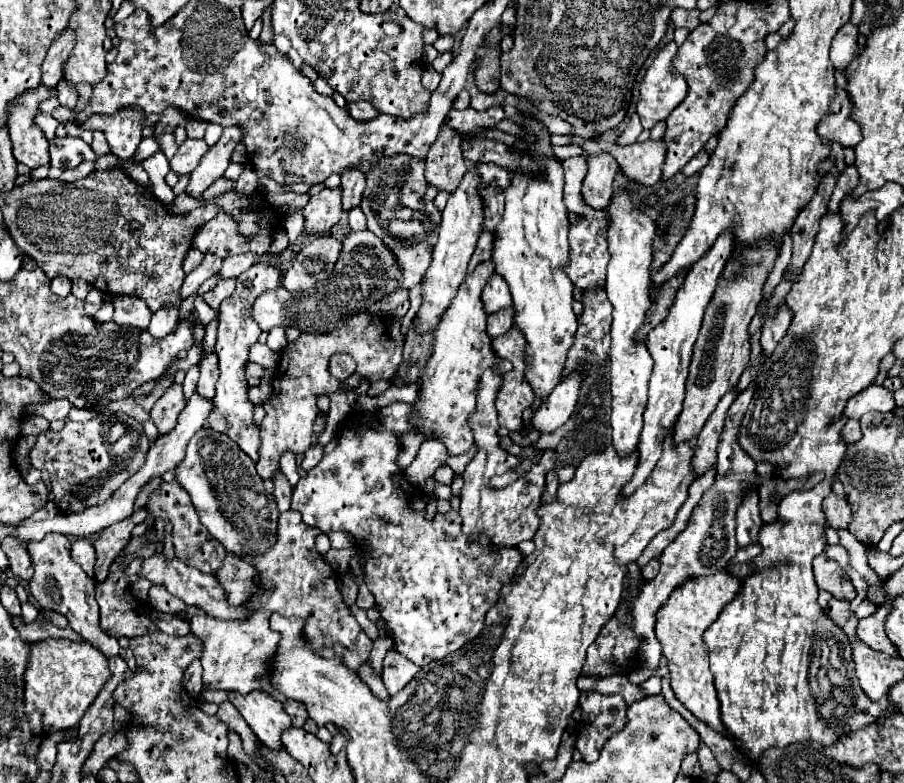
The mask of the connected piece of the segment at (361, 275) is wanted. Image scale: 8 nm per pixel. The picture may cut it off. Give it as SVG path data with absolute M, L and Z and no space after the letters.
M370 230L352 232L344 240L340 260L336 262L332 278L318 282L318 286L312 286L306 292L288 292L286 288L264 292L254 302L250 316L254 316L262 332L272 330L274 326L294 326L300 332L310 334L334 332L334 328L340 328L350 316L366 312L366 308L370 308L382 296L396 290L396 278L400 272L396 264L392 264L392 260L394 258L390 250Z

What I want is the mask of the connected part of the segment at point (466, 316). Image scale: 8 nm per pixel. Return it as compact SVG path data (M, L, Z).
M480 262L472 274L460 284L456 298L444 312L438 328L434 330L434 346L430 360L420 372L420 392L414 402L414 428L420 434L440 440L448 454L462 454L474 444L470 432L470 412L474 412L474 388L478 388L478 376L488 368L498 368L500 372L510 372L512 364L502 360L492 350L492 340L486 334L486 312L480 300L486 280L494 274L494 262Z

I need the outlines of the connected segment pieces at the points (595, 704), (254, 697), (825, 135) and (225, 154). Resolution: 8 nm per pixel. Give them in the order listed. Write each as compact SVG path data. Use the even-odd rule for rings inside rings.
M582 692L578 706L582 708L582 722L576 732L576 750L584 762L594 762L606 740L626 726L628 704L618 694Z
M230 692L228 698L266 748L282 750L280 736L286 728L292 728L292 722L278 700L266 692L250 692L246 696Z
M836 86L836 98L830 104L830 112L818 124L818 136L824 144L838 142L842 148L854 148L862 140L860 126L850 118L852 102L844 88Z
M236 126L224 128L222 138L206 152L206 156L202 156L202 160L198 162L198 168L190 174L190 182L186 186L186 194L200 200L204 190L218 180L224 170L230 164L230 154L234 150L234 146L242 140L242 130Z

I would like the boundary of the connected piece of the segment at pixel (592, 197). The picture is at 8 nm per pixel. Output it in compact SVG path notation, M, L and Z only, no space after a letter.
M602 152L590 154L588 158L588 174L582 184L582 198L594 210L606 210L612 196L612 182L618 172L616 160Z

